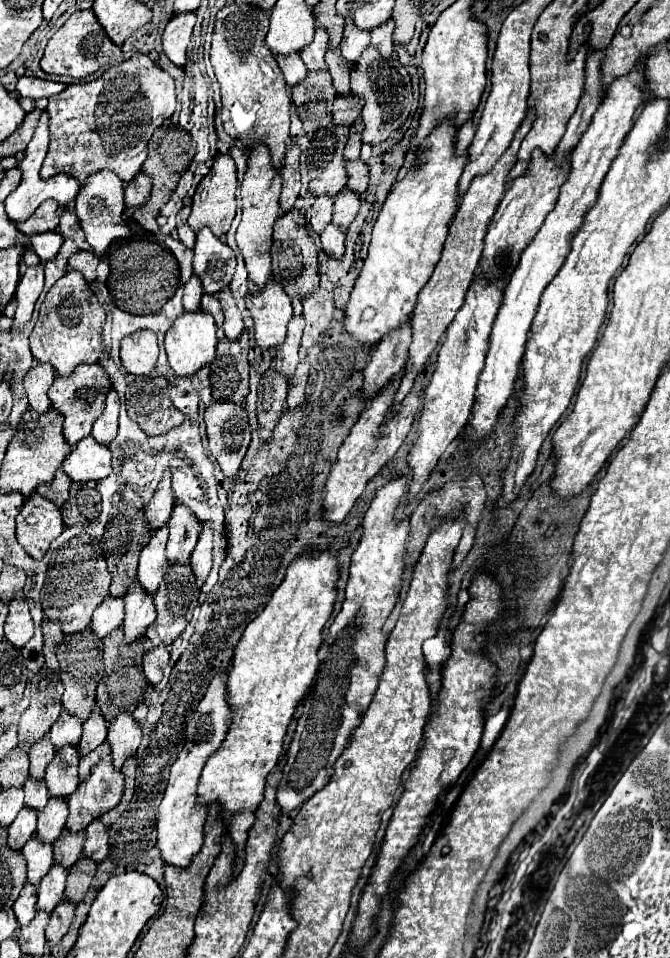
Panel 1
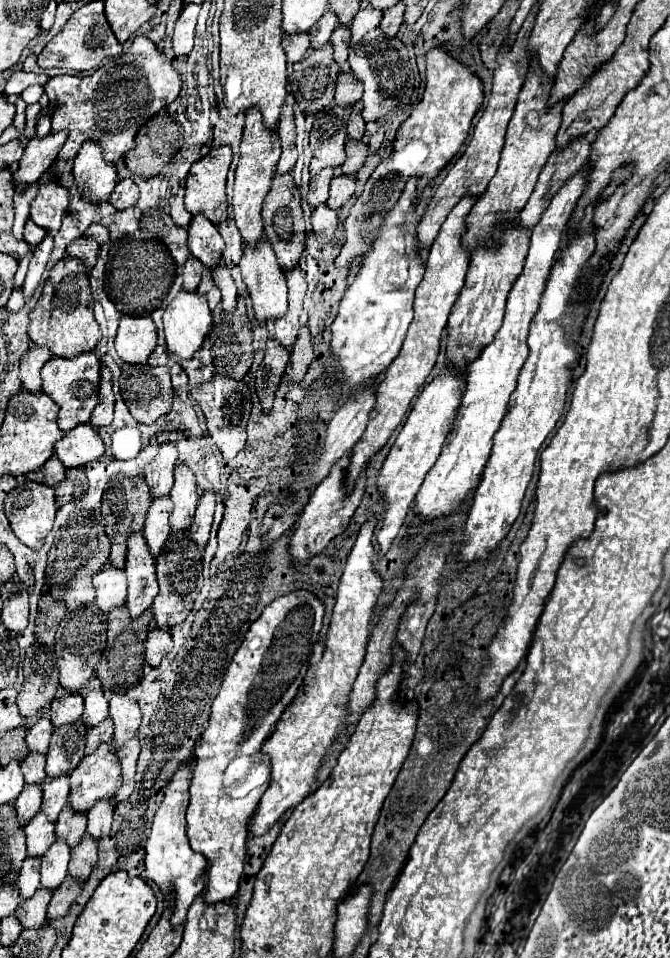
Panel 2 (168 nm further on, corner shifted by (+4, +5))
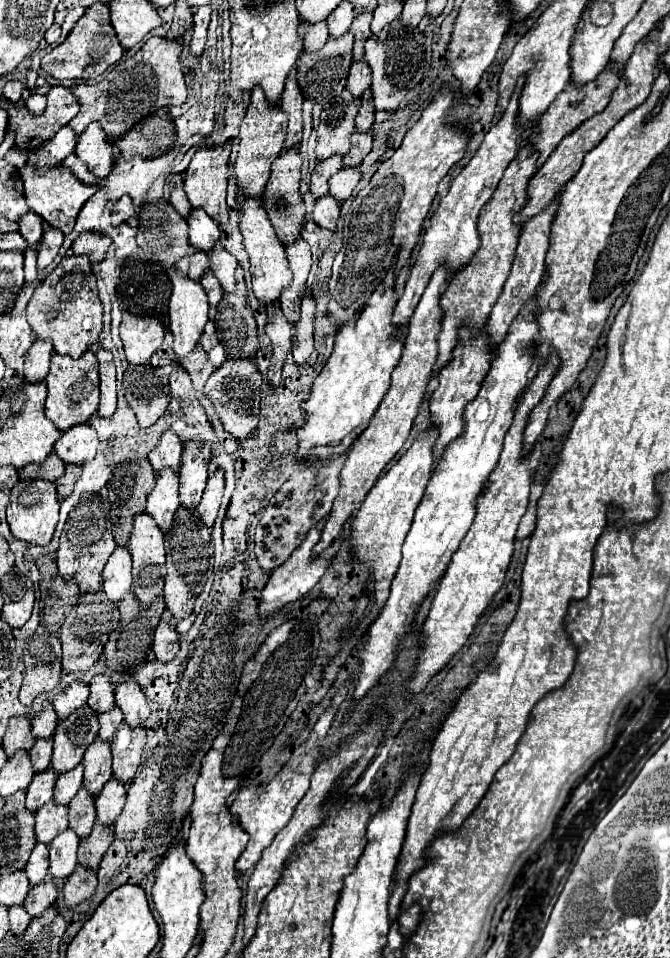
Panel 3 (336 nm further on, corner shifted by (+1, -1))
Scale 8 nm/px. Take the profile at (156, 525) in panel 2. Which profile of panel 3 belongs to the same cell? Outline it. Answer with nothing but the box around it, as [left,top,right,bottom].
[147,470,179,532]

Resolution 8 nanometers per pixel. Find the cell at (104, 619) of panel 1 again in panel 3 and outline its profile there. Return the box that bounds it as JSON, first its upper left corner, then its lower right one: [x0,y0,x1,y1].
[103,546,131,602]

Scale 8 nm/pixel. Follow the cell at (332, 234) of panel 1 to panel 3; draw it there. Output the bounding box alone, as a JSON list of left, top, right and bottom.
[313,196,339,230]

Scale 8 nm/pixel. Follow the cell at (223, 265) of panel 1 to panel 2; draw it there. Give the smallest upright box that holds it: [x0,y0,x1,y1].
[188,214,224,268]

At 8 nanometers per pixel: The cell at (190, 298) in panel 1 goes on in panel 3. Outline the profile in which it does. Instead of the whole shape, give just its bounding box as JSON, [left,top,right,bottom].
[189,250,209,282]

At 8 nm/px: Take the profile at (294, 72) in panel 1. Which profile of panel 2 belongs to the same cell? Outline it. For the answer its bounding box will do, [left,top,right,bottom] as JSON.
[282,32,310,64]

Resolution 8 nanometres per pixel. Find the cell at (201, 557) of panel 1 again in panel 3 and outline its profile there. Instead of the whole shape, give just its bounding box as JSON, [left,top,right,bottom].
[197,470,223,528]

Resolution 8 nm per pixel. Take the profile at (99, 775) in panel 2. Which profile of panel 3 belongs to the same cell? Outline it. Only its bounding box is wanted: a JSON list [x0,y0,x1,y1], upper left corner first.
[83,740,111,798]

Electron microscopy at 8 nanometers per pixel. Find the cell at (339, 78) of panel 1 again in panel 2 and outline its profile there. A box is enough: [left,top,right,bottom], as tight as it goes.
[332,26,350,70]

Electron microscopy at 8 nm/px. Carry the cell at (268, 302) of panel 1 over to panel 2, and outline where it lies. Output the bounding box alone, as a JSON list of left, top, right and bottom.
[240,236,288,324]

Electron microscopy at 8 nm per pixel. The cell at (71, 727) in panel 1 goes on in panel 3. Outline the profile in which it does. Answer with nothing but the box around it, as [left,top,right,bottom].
[53,682,89,718]

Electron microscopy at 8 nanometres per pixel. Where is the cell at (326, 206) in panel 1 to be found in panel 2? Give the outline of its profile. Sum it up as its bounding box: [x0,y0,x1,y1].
[308,168,338,208]

